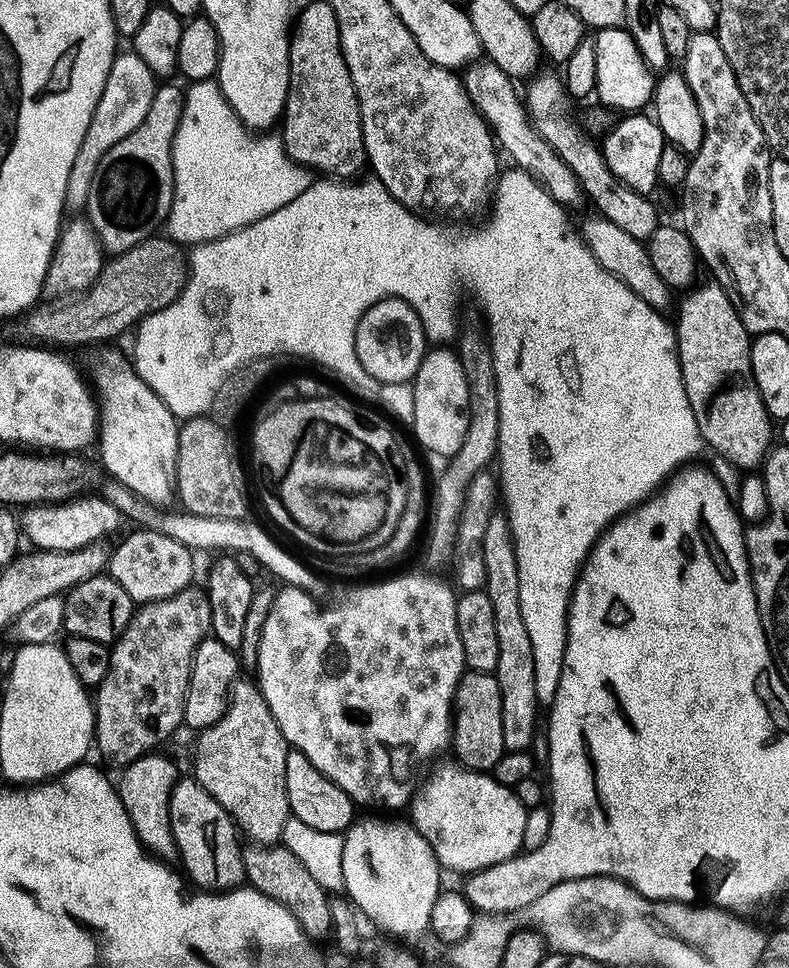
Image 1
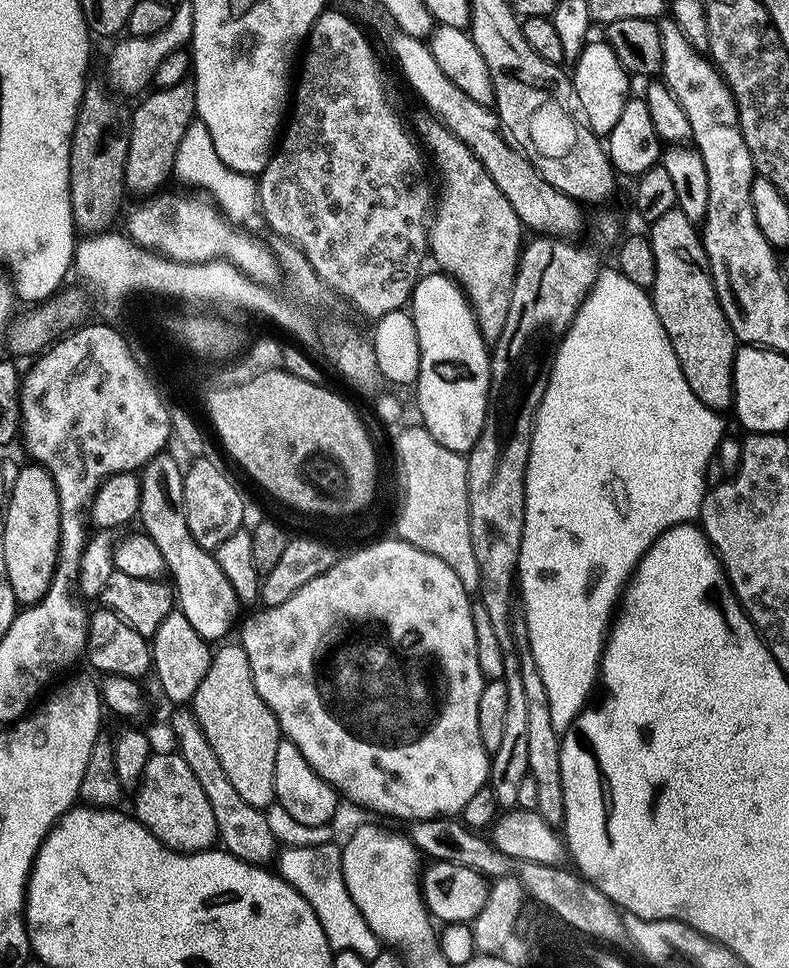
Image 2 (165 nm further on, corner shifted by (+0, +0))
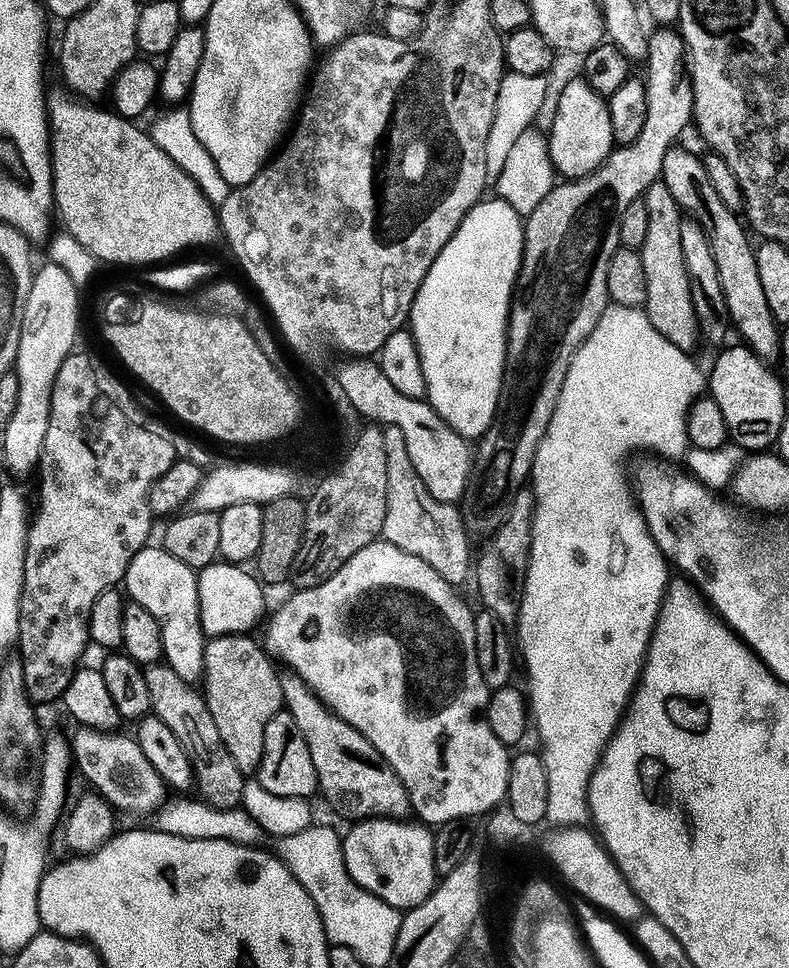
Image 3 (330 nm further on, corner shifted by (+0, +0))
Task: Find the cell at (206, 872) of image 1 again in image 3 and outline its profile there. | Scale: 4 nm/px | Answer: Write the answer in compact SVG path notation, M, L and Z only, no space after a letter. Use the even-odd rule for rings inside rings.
M73 727L70 743L75 767L80 768L82 775L88 779L88 788L111 805L113 809L121 808L124 812L155 813L170 789L164 779L150 766L146 754L142 754L142 746L131 735L123 736L123 731L103 732L93 728Z

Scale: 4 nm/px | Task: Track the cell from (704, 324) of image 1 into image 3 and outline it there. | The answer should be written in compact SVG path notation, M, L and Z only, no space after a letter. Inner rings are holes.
M662 182L651 184L643 193L644 241L638 244L642 258L642 270L646 270L646 298L643 309L650 322L662 338L674 342L686 353L693 351L696 340L701 339L700 327L694 314L694 304L690 298L690 282L686 274L686 262L682 262L682 241L680 221L682 209L676 204L674 195Z

